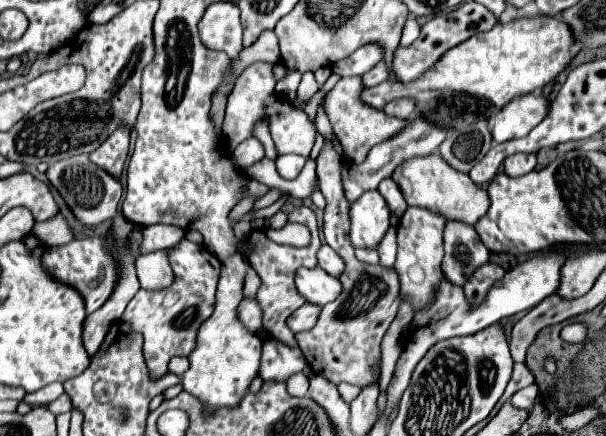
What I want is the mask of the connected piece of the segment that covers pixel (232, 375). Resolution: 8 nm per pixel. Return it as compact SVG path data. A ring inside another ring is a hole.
M240 252L222 262L214 312L208 320L200 324L196 334L196 346L188 356L190 368L182 376L182 390L206 402L210 408L218 406L234 408L236 404L240 404L252 378L258 374L260 368L262 340L260 336L248 332L236 314L236 308L242 300L246 268L248 268L248 256Z

